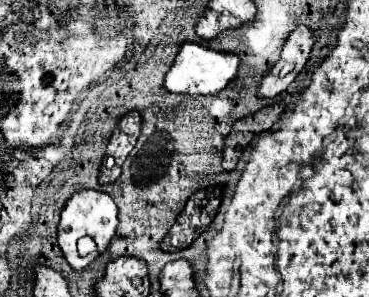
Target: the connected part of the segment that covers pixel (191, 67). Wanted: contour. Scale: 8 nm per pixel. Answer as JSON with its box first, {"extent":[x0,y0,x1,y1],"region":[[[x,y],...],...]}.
{"extent":[164,41,240,95],"region":[[[186,41],[186,43],[182,43],[182,47],[176,55],[176,61],[164,79],[164,89],[170,93],[186,93],[186,95],[218,95],[220,91],[226,89],[228,83],[232,83],[236,79],[238,67],[240,67],[238,55],[214,51],[214,49],[202,47],[198,43]]]}

